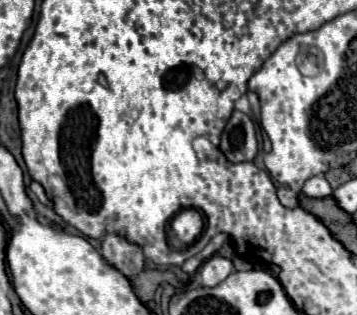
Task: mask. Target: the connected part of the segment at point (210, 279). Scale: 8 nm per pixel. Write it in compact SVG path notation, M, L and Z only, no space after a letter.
M213 255L211 259L207 259L201 269L199 269L199 279L201 279L201 285L205 287L215 287L217 283L221 283L229 273L233 271L233 263L225 257L219 257L219 255Z

